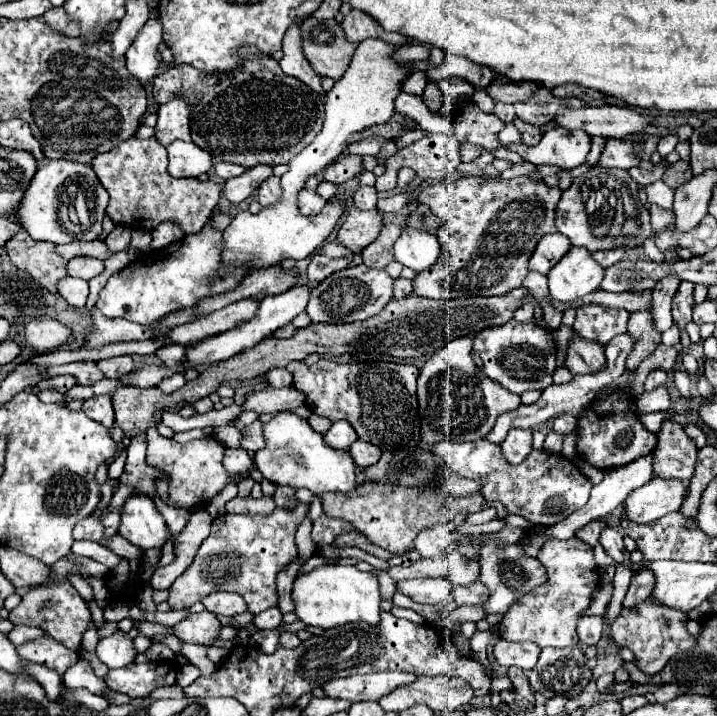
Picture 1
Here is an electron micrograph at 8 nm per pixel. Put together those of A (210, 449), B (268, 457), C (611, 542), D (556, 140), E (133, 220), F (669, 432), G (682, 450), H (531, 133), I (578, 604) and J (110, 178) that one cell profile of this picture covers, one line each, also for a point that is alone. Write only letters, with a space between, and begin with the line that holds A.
A
B
C
D
E J
F G
H
I

